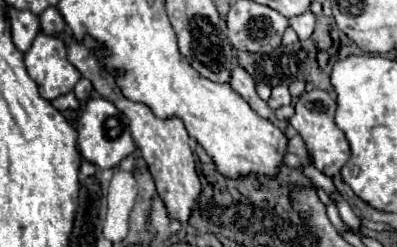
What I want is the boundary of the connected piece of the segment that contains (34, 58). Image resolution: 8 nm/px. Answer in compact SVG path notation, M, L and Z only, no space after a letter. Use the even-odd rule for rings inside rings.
M40 33L24 55L28 75L36 81L40 95L48 101L74 89L80 71L68 61L66 45L58 37Z

